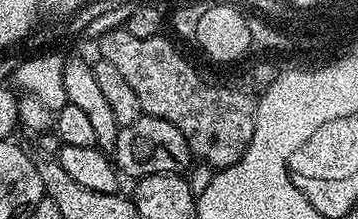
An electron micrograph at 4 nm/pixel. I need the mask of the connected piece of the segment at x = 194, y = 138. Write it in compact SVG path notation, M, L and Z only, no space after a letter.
M125 28L108 31L97 39L101 57L115 66L120 76L128 80L136 100L140 100L143 115L163 118L176 124L188 140L188 148L195 159L213 168L231 166L244 156L254 131L255 99L245 89L229 90L226 86L209 86L194 71L194 66L166 39L166 36L140 40Z

